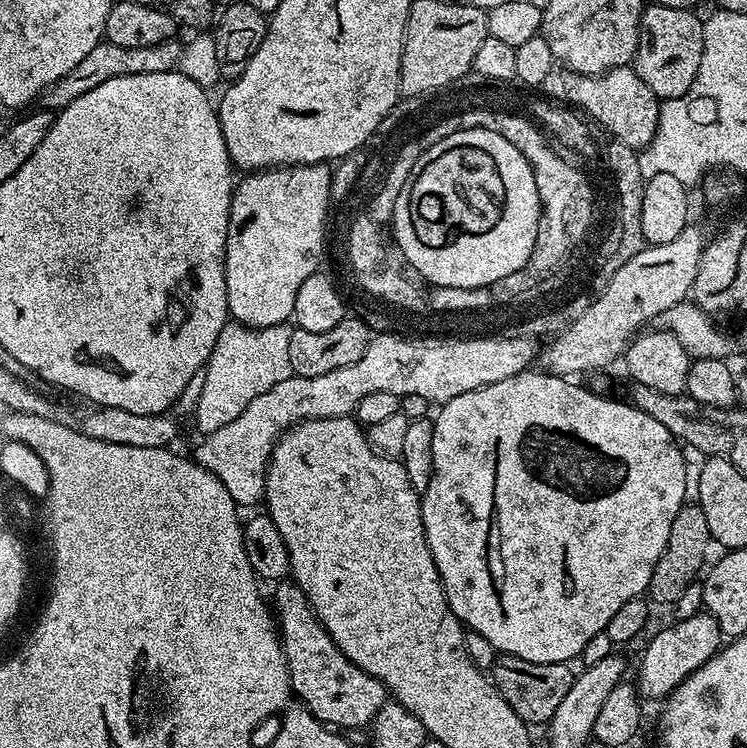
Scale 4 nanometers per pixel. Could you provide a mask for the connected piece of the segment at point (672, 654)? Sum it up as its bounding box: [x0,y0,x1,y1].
[638,610,725,702]

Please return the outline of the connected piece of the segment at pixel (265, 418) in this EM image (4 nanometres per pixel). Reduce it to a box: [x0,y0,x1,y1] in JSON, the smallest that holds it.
[194,334,538,506]

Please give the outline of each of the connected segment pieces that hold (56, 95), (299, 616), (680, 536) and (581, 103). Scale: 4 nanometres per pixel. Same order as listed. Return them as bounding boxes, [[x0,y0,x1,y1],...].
[[38,39,181,110],[270,578,386,730],[647,503,713,606],[564,67,661,150]]

